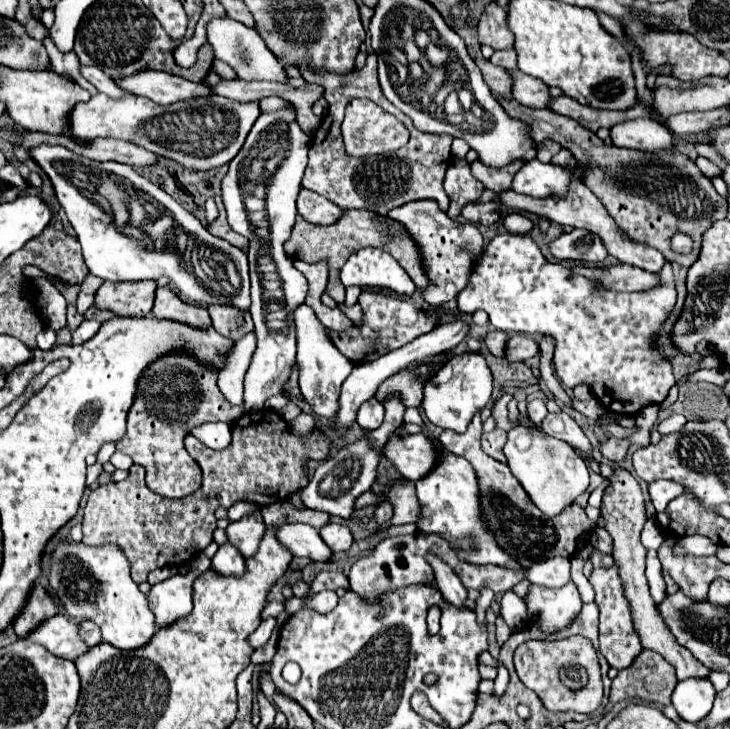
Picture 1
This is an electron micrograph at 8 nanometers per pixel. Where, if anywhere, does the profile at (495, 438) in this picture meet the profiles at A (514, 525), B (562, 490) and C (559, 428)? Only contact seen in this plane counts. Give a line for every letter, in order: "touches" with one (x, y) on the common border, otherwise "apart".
A: touches (488, 454)
B: touches (502, 448)
C: apart

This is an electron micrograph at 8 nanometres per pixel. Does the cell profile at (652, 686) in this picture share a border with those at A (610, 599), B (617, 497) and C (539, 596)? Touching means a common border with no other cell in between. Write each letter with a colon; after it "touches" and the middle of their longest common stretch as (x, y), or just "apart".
A: touches (632, 661)
B: touches (665, 659)
C: apart

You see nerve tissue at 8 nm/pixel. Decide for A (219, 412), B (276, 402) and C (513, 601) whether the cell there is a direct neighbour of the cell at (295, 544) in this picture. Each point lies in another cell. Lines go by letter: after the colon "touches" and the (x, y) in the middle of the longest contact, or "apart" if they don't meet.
A: apart
B: apart
C: apart

